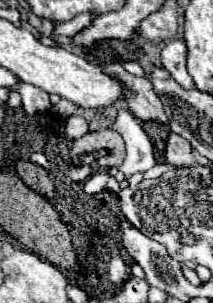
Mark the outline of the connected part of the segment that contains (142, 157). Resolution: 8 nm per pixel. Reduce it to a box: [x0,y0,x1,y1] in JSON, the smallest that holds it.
[114,108,156,178]

